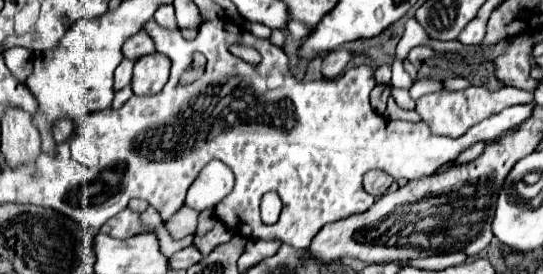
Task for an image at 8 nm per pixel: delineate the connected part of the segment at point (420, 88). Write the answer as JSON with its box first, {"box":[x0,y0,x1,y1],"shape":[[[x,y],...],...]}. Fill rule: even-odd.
{"box":[409,79,443,101],"shape":[[[423,79],[423,81],[417,81],[411,89],[409,89],[409,97],[413,101],[417,101],[419,97],[423,97],[425,93],[431,93],[431,91],[439,91],[443,89],[441,81],[433,81],[433,79]]]}

